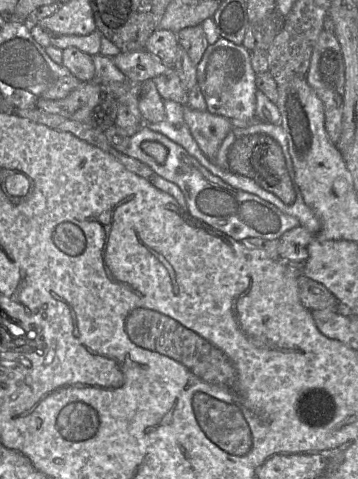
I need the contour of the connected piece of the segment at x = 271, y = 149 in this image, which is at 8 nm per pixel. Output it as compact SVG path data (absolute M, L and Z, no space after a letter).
M258 133L236 138L229 148L227 161L227 170L254 180L261 188L276 195L286 204L295 202L296 192L286 167L282 148L272 137Z

